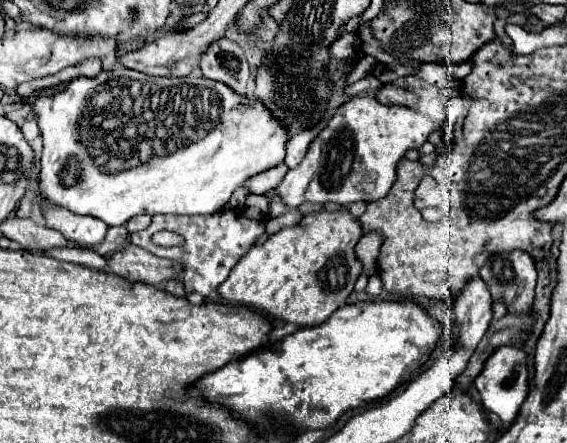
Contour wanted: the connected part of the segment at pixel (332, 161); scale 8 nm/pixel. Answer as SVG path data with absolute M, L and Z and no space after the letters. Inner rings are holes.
M352 97L348 103L344 103L344 105L340 105L340 107L336 109L334 117L328 121L328 125L326 125L326 127L320 131L320 135L318 135L320 141L322 141L322 153L320 153L320 161L318 161L318 173L314 175L314 143L312 143L310 149L308 149L308 153L306 153L306 157L304 157L304 161L302 161L296 169L290 169L290 171L286 173L282 185L278 185L276 191L280 193L280 197L284 199L284 203L286 203L288 207L298 207L298 205L302 205L302 203L338 203L338 205L346 207L346 205L356 203L356 201L364 201L364 203L378 201L378 199L386 197L388 189L392 187L392 183L394 183L394 179L396 179L396 165L398 165L398 161L406 155L408 149L418 149L418 147L422 147L422 145L428 141L428 135L430 135L432 131L434 131L434 123L432 123L430 119L426 119L422 113L418 113L418 111L414 111L414 109L410 109L410 107L400 107L400 105L386 107L386 105L378 103L374 97Z

